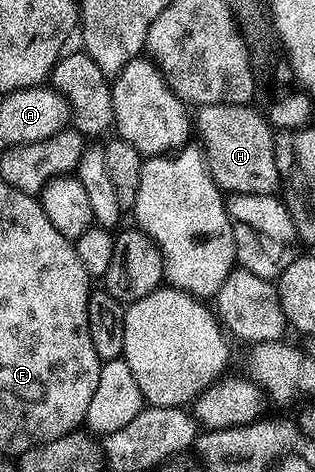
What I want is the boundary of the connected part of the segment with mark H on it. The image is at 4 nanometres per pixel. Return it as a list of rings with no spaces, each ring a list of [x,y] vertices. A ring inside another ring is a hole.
[[[211,104],[210,106],[196,107],[195,138],[204,153],[205,166],[209,169],[211,180],[215,180],[215,184],[222,192],[229,194],[273,194],[278,189],[281,177],[275,164],[274,137],[274,127],[269,125],[269,121],[256,105]]]

